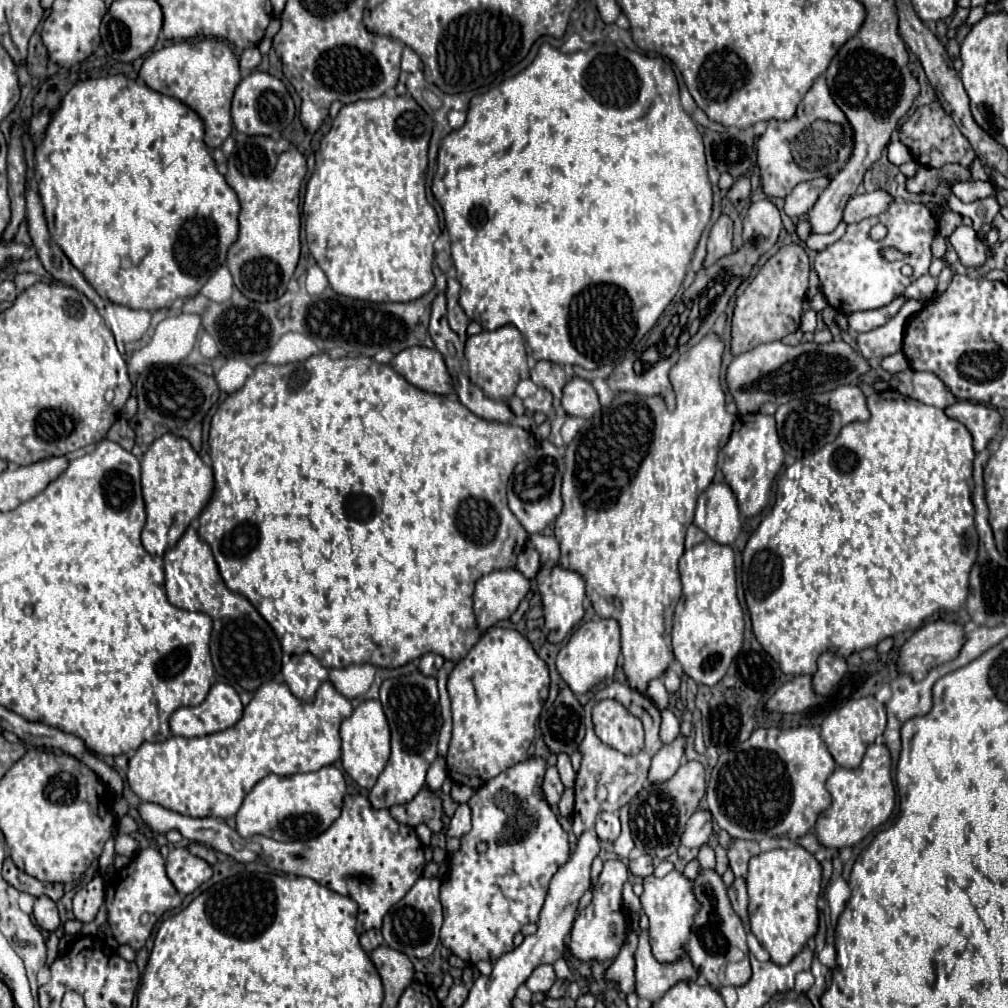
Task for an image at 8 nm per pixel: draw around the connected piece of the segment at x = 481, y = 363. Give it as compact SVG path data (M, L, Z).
M501 326L493 332L483 330L481 334L469 336L465 344L465 358L469 369L469 380L477 384L487 398L507 400L513 396L519 380L529 378L527 352L521 332L515 326Z

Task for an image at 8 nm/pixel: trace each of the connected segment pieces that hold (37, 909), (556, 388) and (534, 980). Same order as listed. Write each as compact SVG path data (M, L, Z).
M39 896L35 898L35 906L33 906L33 916L37 920L37 924L49 932L57 930L61 926L59 922L59 912L57 912L57 906L51 898L47 896Z
M541 360L531 370L531 380L537 386L547 388L555 396L555 400L557 400L561 396L561 390L565 386L565 382L567 382L567 376L565 376L565 372L563 372L563 368L559 364L551 364L551 362Z
M543 964L543 966L537 966L537 968L533 970L533 974L527 978L525 986L527 986L533 994L543 994L543 992L547 992L547 990L553 986L555 980L557 980L557 978L555 978L553 966Z

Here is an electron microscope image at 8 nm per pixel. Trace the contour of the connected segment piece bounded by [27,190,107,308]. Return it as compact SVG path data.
M27 190L27 224L29 224L29 234L33 240L33 246L37 250L39 260L43 262L45 270L53 278L83 292L97 308L105 308L107 302L103 302L103 298L91 288L91 284L83 278L83 274L67 260L63 250L51 240L45 218L43 218L43 206L39 202L39 196L33 190Z

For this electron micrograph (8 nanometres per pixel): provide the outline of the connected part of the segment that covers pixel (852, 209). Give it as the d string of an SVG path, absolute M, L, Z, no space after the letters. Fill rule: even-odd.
M881 188L873 190L873 192L865 192L861 196L853 196L845 206L843 220L847 224L855 224L859 220L879 216L881 212L887 210L887 206L891 202L893 202L893 196L887 190L881 190Z

